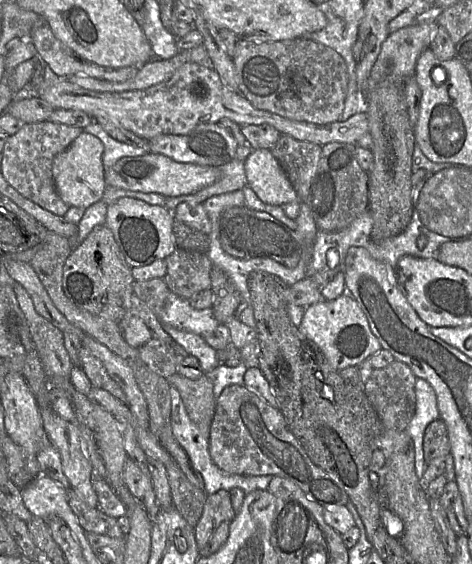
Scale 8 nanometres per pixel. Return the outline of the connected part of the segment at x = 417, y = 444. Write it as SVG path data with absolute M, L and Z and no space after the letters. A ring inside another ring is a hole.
M416 378L415 395L416 410L405 430L414 443L415 471L421 479L427 465L423 448L425 429L432 421L440 418L440 415L436 393L425 379Z

